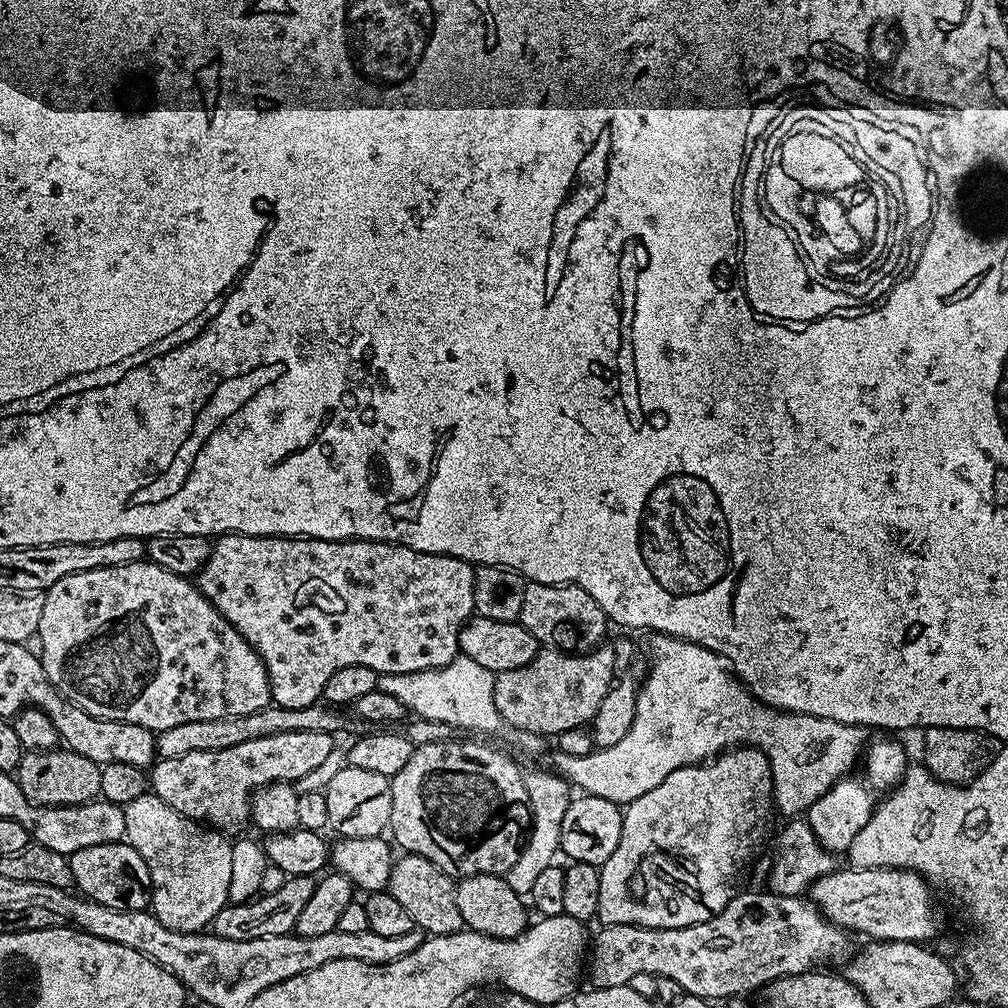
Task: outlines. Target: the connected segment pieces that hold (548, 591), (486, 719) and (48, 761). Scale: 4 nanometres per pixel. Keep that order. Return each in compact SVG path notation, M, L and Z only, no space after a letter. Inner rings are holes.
M525 583L518 623L534 634L537 645L577 654L587 654L601 647L605 643L604 635L610 629L609 618L602 606L577 584Z
M458 654L441 668L431 668L410 674L377 675L376 687L386 694L394 694L394 698L398 698L398 702L402 702L402 706L406 706L409 713L415 714L421 720L446 722L454 730L465 728L468 732L496 732L502 728L502 721L498 714L498 706L494 706L495 681L495 675L490 670L486 670L486 666L478 666L474 658L466 658L463 654Z
M57 746L48 752L25 751L16 767L14 779L20 784L22 794L31 804L41 808L65 808L71 804L85 804L100 796L101 765L82 758L67 746Z

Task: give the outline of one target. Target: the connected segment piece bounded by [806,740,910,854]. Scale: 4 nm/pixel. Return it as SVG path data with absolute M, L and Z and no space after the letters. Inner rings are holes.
M876 740L865 747L862 753L862 768L863 764L864 773L861 776L845 776L833 788L826 790L826 794L822 794L818 802L808 807L806 819L810 830L814 830L814 838L818 838L818 842L830 853L847 853L850 842L854 842L854 834L858 834L858 830L866 826L881 797L899 784L904 771L910 766L910 760L907 750L898 741Z

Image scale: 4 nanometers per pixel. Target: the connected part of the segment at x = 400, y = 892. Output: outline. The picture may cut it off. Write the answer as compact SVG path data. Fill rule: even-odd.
M413 852L395 857L390 882L386 891L410 914L413 925L428 936L454 934L464 928L462 913L458 910L457 881L446 875L434 862Z

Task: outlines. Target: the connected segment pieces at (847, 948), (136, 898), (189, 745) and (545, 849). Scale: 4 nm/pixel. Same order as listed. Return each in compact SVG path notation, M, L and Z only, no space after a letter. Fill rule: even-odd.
M771 890L763 891L741 891L717 916L694 926L643 928L637 924L610 924L601 927L596 941L593 944L591 941L590 959L586 964L586 976L592 979L591 987L622 986L628 984L634 974L650 974L674 978L687 995L700 996L709 1002L724 1002L748 994L744 992L759 990L783 976L811 972L819 965L816 963L820 959L843 961L853 955L849 933L825 920L815 904L799 896L780 896Z
M127 842L86 846L86 850L78 850L68 857L68 865L72 871L73 881L78 882L79 895L97 900L102 906L110 906L114 910L134 910L143 912L150 904L152 879L146 862L142 862L142 854L134 850Z
M317 702L306 706L305 708L277 708L275 706L269 706L266 708L258 709L254 714L246 714L245 716L227 716L226 718L214 718L213 720L207 720L206 722L182 722L182 726L170 726L170 730L162 730L156 736L156 754L159 759L173 760L174 758L182 758L182 754L190 754L191 752L201 752L202 750L226 750L226 746L238 746L238 742L250 742L250 738L266 738L270 734L275 732L289 732L290 730L314 730L315 732L330 732L333 734L340 732L356 732L352 734L360 734L365 731L366 725L363 720L353 718L351 715L343 716L341 709L336 706L329 706L324 702Z
M530 772L524 775L528 804L532 812L532 827L525 839L519 858L505 873L505 880L512 890L521 896L531 895L535 879L554 862L560 849L561 824L563 815L569 809L572 793L567 782L560 776L550 772Z

